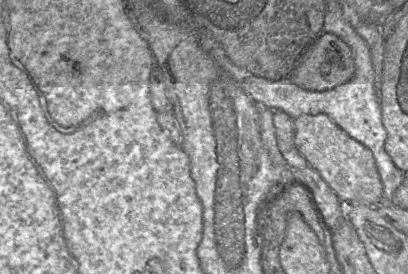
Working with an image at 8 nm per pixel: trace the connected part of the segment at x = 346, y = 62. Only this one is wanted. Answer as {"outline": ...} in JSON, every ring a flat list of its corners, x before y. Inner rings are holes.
{"outline":[[322,32,301,54,287,77,302,89,326,91,349,81,354,72,355,64,350,47,336,35]]}

